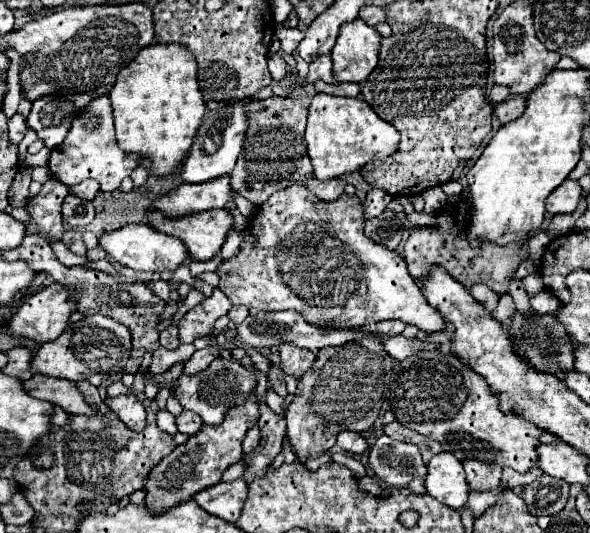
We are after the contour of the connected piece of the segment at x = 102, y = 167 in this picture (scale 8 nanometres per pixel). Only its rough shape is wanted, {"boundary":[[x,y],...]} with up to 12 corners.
{"boundary":[[106,94],[82,108],[48,160],[68,188],[114,192],[142,156],[118,148]]}

